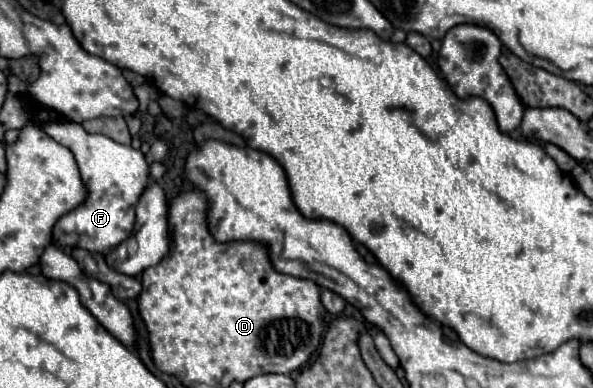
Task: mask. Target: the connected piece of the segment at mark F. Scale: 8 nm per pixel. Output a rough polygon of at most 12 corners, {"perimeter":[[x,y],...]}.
{"perimeter":[[79,123],[45,133],[77,159],[87,201],[53,243],[107,255],[135,223],[147,187],[141,151]]}

